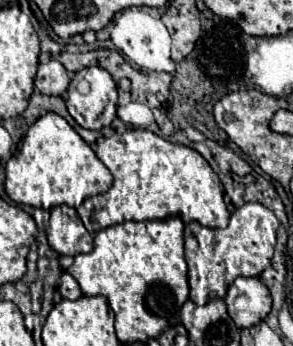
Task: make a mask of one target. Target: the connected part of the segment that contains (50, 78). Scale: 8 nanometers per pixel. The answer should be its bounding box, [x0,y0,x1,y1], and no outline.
[34,60,70,96]

